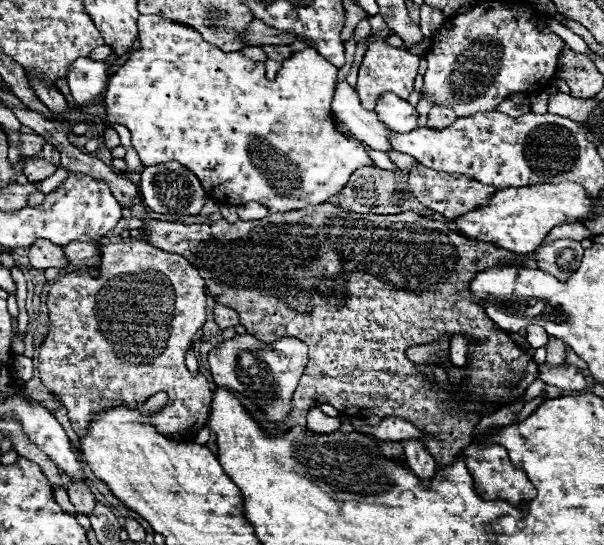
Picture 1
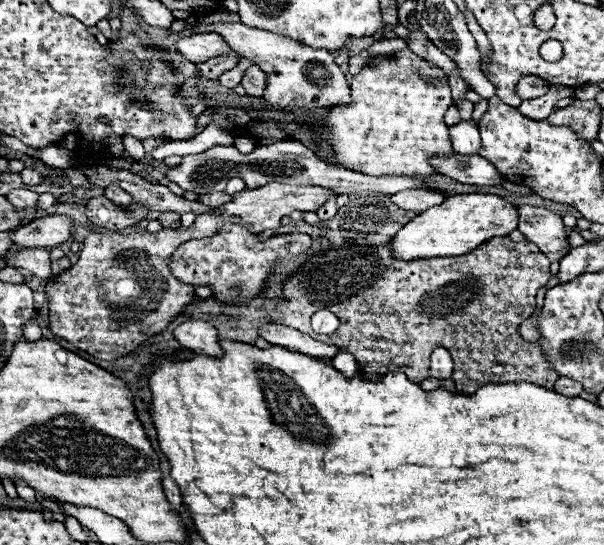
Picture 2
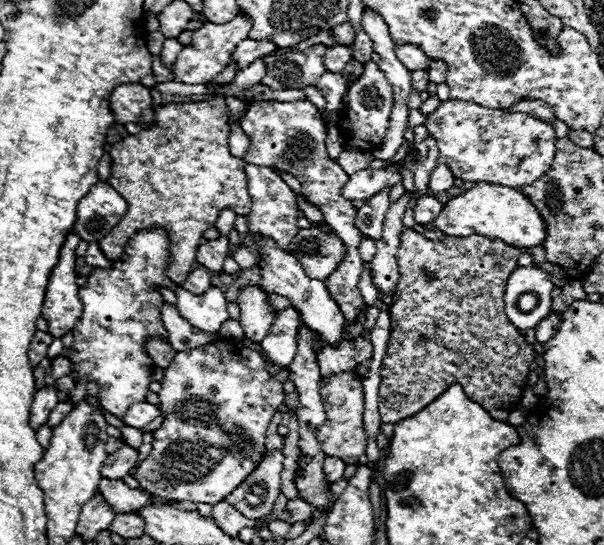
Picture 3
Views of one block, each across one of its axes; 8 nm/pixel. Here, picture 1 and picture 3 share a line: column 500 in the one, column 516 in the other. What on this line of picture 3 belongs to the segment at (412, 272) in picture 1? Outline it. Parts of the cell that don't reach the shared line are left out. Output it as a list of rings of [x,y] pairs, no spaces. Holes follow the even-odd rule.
[[[404,228],[402,236],[400,236],[400,250],[398,250],[398,266],[400,266],[400,282],[394,294],[394,302],[390,306],[390,318],[392,318],[392,334],[390,334],[390,342],[386,348],[386,356],[382,366],[386,370],[380,370],[382,376],[382,384],[378,390],[378,404],[380,404],[380,418],[384,424],[396,424],[416,412],[420,412],[422,408],[426,408],[432,400],[436,400],[448,386],[452,384],[460,384],[466,392],[466,396],[470,400],[474,400],[476,404],[480,404],[484,410],[514,410],[526,390],[526,382],[528,382],[528,374],[530,374],[530,364],[534,362],[534,348],[532,344],[528,344],[524,340],[524,336],[510,324],[510,320],[504,314],[504,282],[508,280],[510,272],[514,268],[518,268],[518,258],[520,258],[520,250],[514,246],[504,244],[502,240],[490,240],[490,238],[482,238],[482,236],[468,236],[468,238],[454,238],[446,236],[443,240],[428,240],[422,234],[418,234],[412,228]],[[420,336],[426,336],[426,342],[418,342]]]

